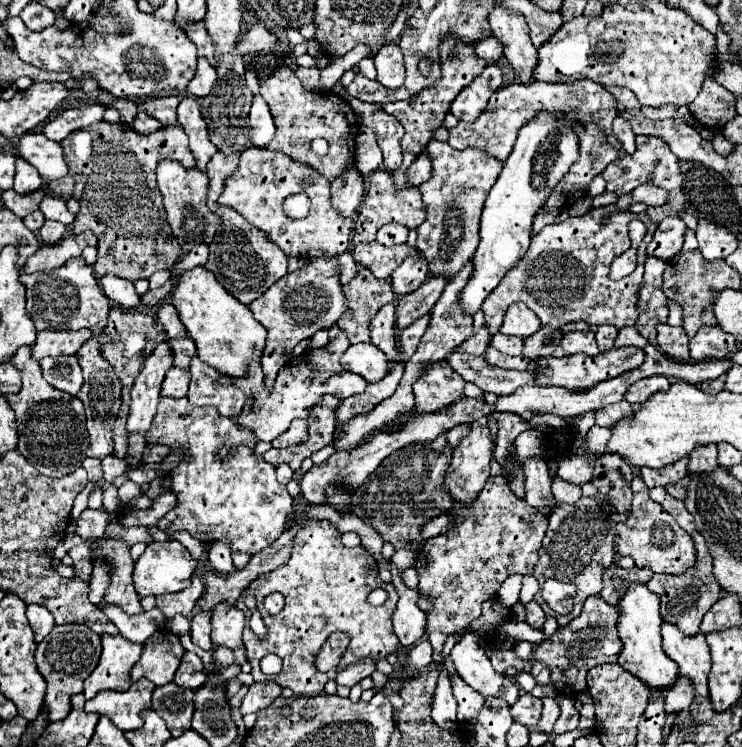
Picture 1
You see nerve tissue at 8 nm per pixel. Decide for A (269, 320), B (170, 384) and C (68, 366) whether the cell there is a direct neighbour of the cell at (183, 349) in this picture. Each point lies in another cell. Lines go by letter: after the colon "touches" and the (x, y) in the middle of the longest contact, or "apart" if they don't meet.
A: apart
B: touches (180, 368)
C: apart

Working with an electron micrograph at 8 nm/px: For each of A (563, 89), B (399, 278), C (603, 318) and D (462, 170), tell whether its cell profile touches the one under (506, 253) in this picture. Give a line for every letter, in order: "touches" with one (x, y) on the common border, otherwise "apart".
A: touches (531, 118)
B: apart
C: touches (507, 272)
D: touches (482, 210)

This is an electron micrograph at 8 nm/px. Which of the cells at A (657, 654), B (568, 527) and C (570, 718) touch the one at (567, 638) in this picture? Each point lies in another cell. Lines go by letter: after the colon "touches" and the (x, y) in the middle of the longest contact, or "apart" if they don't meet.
A: touches (621, 646)
B: touches (581, 609)
C: touches (566, 696)

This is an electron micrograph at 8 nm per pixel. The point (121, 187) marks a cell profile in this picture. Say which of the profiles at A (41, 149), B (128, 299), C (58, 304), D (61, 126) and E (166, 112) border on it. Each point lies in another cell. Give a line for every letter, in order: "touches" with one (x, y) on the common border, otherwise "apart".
A: touches (66, 165)
B: touches (117, 276)
C: touches (95, 272)
D: touches (80, 129)
E: touches (169, 125)

